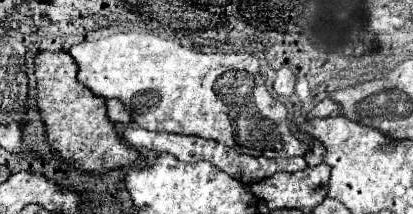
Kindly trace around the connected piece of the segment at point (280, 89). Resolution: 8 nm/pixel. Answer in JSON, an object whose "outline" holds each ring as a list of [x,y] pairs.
{"outline":[[[279,68],[277,76],[275,76],[273,90],[279,96],[291,96],[295,92],[295,74],[289,68]]]}

